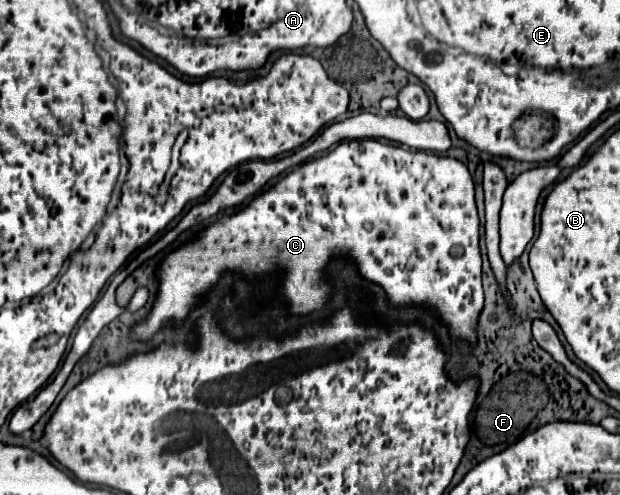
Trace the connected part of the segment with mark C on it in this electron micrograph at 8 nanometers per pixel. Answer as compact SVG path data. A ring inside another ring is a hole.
M350 140L322 158L298 166L286 174L272 190L260 194L242 212L208 226L198 238L186 242L162 262L160 294L144 324L134 328L134 340L148 340L166 320L184 320L196 296L218 282L224 270L242 270L252 278L262 278L276 268L284 270L282 294L290 302L292 314L310 314L322 308L330 286L322 270L330 256L352 256L360 274L380 284L392 304L424 304L448 324L450 334L476 340L476 320L484 304L480 282L480 224L474 204L474 184L468 168L454 158L432 152L410 152L378 140Z

